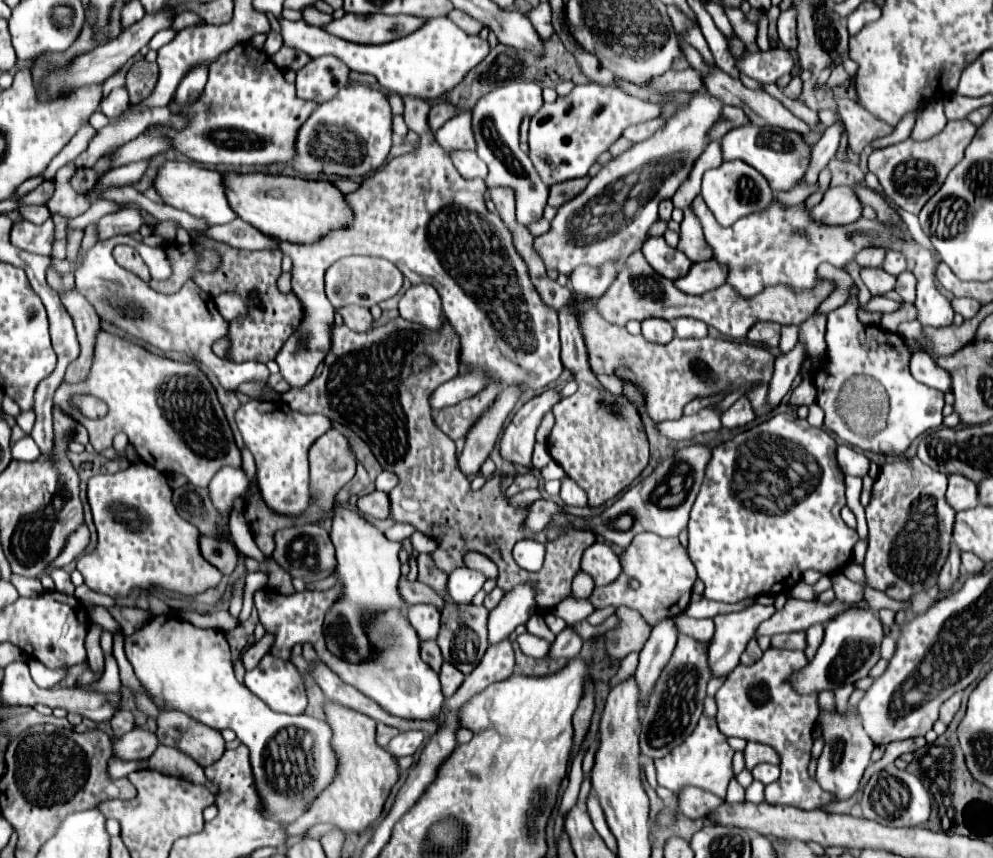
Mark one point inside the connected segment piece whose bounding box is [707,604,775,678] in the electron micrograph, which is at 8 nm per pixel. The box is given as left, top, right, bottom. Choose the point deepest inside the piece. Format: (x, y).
(732, 632)

